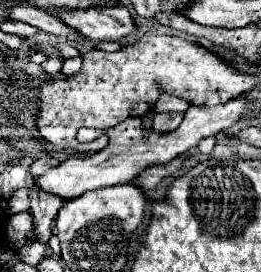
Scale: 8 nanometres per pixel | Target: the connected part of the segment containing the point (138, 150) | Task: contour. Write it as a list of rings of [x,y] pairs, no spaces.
[[[234,98],[234,100],[230,100],[230,102],[226,102],[226,104],[220,104],[220,106],[190,106],[188,108],[188,112],[184,114],[184,120],[182,120],[182,124],[178,126],[178,130],[174,130],[174,132],[170,132],[170,134],[156,134],[154,130],[150,130],[150,136],[146,138],[144,136],[144,132],[142,132],[142,126],[140,126],[140,118],[128,118],[128,120],[124,120],[124,122],[120,122],[118,126],[114,126],[112,130],[108,130],[106,134],[110,134],[110,144],[102,150],[102,152],[96,152],[96,154],[86,154],[86,156],[74,156],[74,158],[68,158],[66,162],[62,162],[60,164],[60,161],[58,160],[58,164],[56,166],[52,166],[52,170],[49,170],[51,168],[48,168],[48,172],[44,172],[40,178],[34,178],[34,174],[31,173],[34,183],[32,188],[34,186],[40,186],[40,190],[44,190],[44,192],[48,192],[48,194],[54,194],[54,196],[60,196],[60,198],[64,198],[64,200],[70,200],[70,198],[78,198],[78,196],[82,196],[84,192],[88,192],[88,190],[96,190],[96,188],[104,188],[104,186],[116,186],[116,184],[130,184],[132,180],[136,180],[138,178],[138,174],[146,168],[146,166],[150,166],[150,164],[154,164],[154,162],[158,162],[158,164],[166,164],[166,162],[170,162],[172,158],[176,158],[178,154],[184,154],[184,152],[188,152],[190,148],[194,148],[202,138],[206,138],[206,136],[214,136],[214,134],[218,134],[218,132],[222,132],[224,128],[228,128],[228,126],[232,126],[234,122],[238,122],[238,118],[240,118],[240,114],[242,114],[242,108],[244,108],[244,100],[242,98]]]

